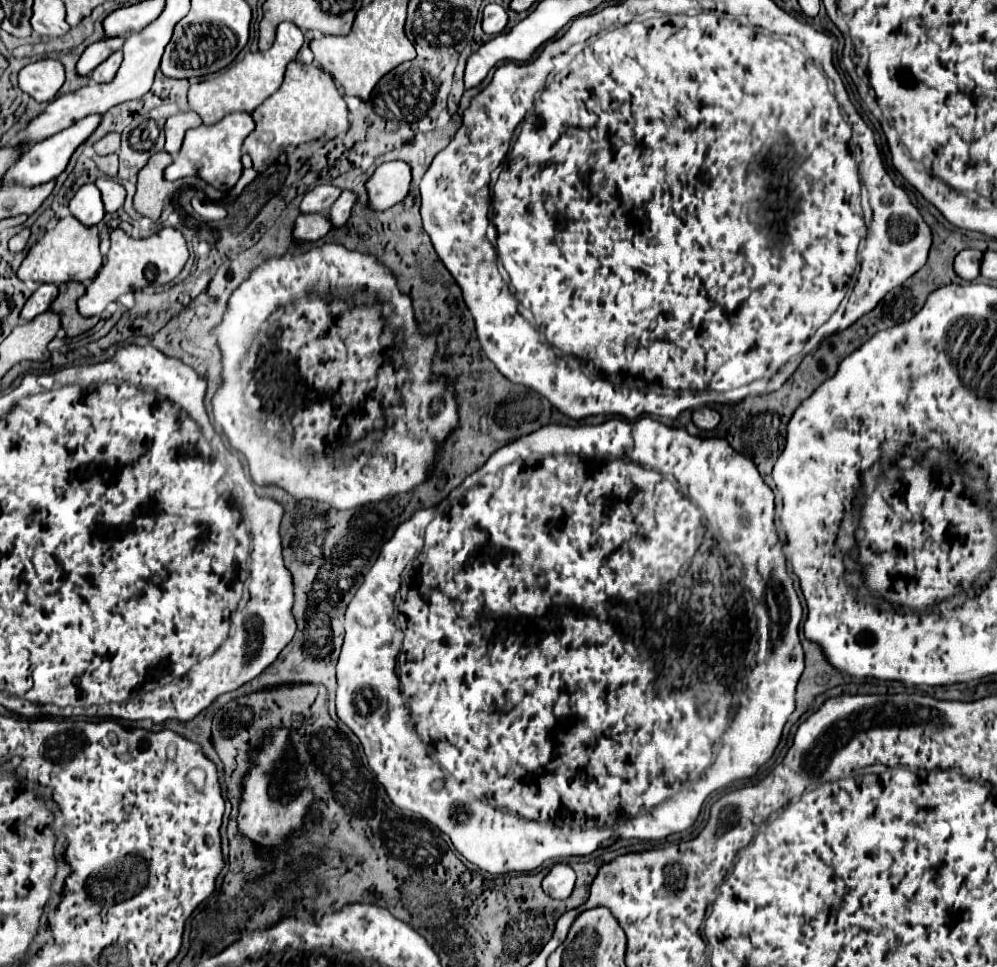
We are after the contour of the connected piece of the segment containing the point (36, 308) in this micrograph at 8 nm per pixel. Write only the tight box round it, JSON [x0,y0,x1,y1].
[21,285,57,321]

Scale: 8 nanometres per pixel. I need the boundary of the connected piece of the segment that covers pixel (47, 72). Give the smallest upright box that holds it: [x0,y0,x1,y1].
[19,59,65,101]

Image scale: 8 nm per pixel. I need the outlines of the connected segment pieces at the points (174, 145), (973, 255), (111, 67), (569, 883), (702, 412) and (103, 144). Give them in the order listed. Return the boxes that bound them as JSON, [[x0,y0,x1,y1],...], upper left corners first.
[[165,111,201,157],[953,249,981,281],[91,51,123,83],[543,863,575,899],[693,407,719,431],[93,133,121,155]]

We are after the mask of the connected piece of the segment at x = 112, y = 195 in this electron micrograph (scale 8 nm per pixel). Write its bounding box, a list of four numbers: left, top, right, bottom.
[95,179,125,213]

